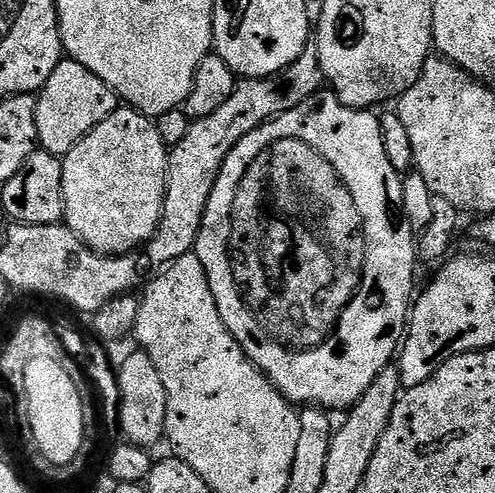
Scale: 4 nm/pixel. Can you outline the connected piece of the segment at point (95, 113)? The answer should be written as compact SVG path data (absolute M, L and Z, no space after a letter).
M61 60L58 68L46 80L36 98L36 140L39 149L63 156L85 138L93 128L102 124L118 108L116 93L94 72L82 68L82 64Z

